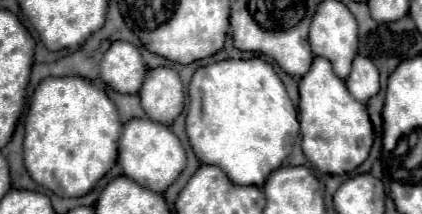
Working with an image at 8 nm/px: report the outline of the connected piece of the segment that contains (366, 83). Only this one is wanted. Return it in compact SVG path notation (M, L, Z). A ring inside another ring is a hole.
M356 56L354 64L352 64L352 72L346 78L346 86L350 90L350 94L366 104L374 94L378 94L380 84L378 84L378 68L372 64L370 58L366 56Z

